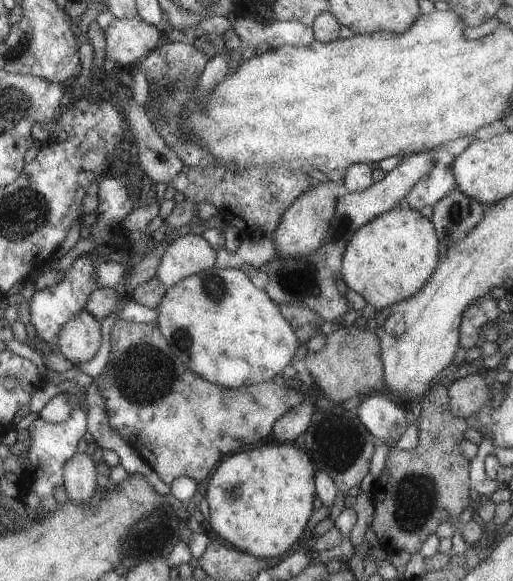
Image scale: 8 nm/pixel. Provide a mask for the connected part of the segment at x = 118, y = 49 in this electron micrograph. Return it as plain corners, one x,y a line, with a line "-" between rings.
140,16
122,18
110,23
105,32
105,57
128,65
138,63
148,52
158,47
164,27
146,23

